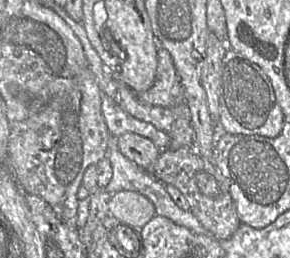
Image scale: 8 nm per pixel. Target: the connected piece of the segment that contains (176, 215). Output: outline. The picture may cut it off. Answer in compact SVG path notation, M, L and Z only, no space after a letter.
M110 137L108 143L107 157L110 160L113 175L110 182L106 185L104 190L111 194L123 190L140 193L147 197L153 203L156 215L169 218L174 223L184 226L189 230L193 231L194 233L204 236L211 236L209 231L201 225L198 219L189 210L185 211L175 204L175 202L172 200L172 198L166 191L165 184L156 180L148 171L142 169L140 166L129 160L119 151L116 138L117 137Z

